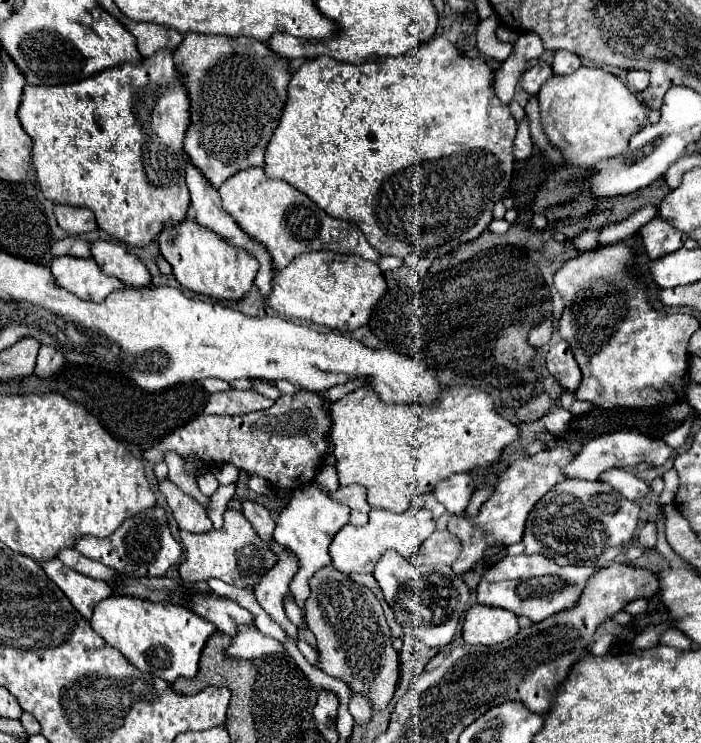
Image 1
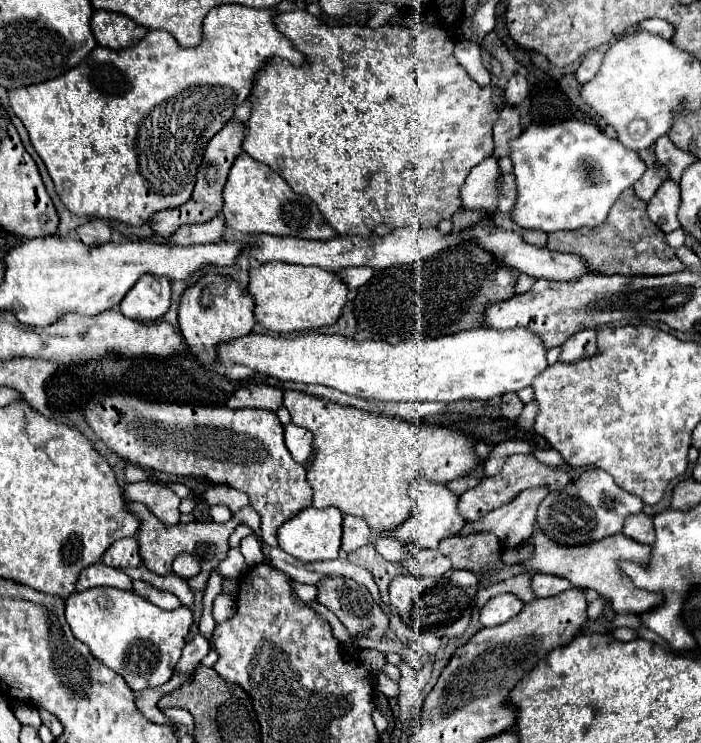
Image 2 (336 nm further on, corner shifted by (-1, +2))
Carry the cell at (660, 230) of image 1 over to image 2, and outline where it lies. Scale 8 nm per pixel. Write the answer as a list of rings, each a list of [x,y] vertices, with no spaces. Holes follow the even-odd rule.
[[[667,176],[665,182],[655,192],[655,196],[647,202],[647,214],[651,222],[655,222],[665,234],[669,234],[681,226],[677,220],[677,208],[679,208],[679,186],[671,180],[671,176]]]

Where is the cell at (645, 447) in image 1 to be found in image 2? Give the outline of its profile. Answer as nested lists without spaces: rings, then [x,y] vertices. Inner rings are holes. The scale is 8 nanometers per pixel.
[[[529,488],[513,502],[489,512],[485,518],[481,518],[481,522],[467,522],[461,532],[465,532],[465,536],[473,532],[491,532],[505,548],[513,548],[525,538],[531,538],[537,506],[547,492],[547,488]]]

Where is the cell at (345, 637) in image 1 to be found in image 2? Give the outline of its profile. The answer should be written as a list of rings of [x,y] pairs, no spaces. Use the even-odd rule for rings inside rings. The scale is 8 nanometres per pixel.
[[[323,578],[317,584],[319,596],[317,600],[327,606],[331,612],[335,612],[335,616],[343,622],[343,626],[353,634],[353,636],[367,636],[367,638],[383,638],[383,632],[389,626],[387,616],[381,612],[381,608],[377,606],[377,602],[373,600],[373,596],[369,594],[369,590],[365,590],[365,586],[361,586],[359,582],[351,580],[351,578]]]

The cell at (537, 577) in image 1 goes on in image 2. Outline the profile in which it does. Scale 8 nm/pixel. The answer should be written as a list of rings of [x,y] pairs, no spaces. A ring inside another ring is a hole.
[[[533,574],[533,590],[539,598],[557,596],[571,588],[571,582],[565,578],[557,578],[551,574]]]

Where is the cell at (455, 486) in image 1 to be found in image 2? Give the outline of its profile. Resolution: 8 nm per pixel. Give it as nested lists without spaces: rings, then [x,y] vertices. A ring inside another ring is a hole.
[[[517,454],[517,456],[511,456],[505,466],[501,468],[499,474],[491,476],[491,478],[483,478],[479,486],[467,490],[465,494],[461,494],[461,500],[459,500],[459,514],[467,520],[467,522],[477,522],[479,518],[483,518],[487,512],[503,506],[503,504],[509,504],[519,492],[527,490],[527,488],[533,488],[533,486],[545,486],[549,490],[561,490],[565,488],[567,484],[571,482],[571,476],[563,470],[563,468],[551,468],[551,466],[545,466],[541,462],[537,462],[531,454]]]

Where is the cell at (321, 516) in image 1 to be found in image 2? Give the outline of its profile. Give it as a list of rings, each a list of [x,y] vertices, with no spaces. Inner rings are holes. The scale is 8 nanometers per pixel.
[[[305,508],[303,512],[299,512],[297,516],[293,516],[291,520],[287,520],[279,532],[279,546],[295,556],[301,562],[317,562],[317,560],[333,560],[339,556],[339,546],[341,546],[341,522],[343,522],[343,514],[337,508]]]

